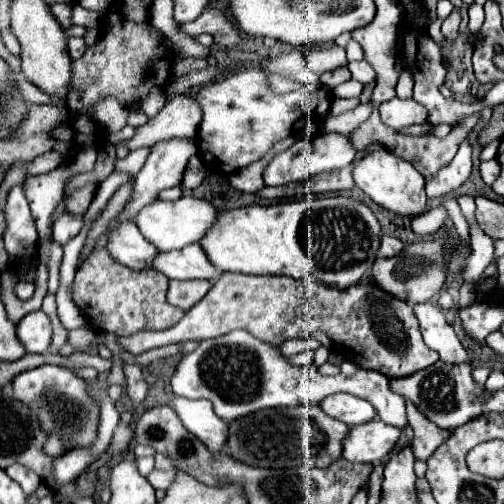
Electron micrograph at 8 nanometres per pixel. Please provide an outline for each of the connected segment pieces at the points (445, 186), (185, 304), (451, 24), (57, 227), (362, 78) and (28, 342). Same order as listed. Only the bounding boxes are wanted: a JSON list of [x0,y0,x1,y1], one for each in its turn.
[[426,135,472,199],[168,281,212,311],[442,9,460,43],[54,213,84,245],[348,61,376,85],[16,311,52,353]]

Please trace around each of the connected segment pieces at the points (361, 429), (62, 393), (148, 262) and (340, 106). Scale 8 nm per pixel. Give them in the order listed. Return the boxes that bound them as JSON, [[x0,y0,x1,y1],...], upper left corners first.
[[344,419,402,463],[12,365,98,455],[106,223,158,271],[330,99,360,115]]

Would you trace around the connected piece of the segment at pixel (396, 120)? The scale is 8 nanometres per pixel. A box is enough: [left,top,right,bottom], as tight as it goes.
[378,99,426,129]

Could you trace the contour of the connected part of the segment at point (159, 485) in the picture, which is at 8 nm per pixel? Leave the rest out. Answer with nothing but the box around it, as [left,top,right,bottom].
[148,469,178,489]

